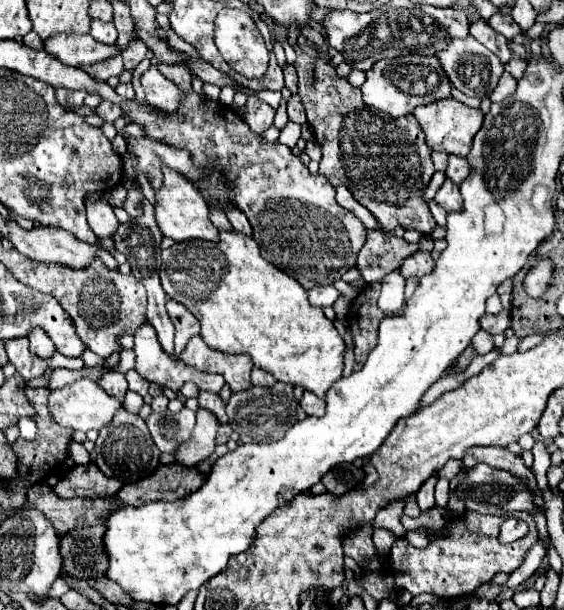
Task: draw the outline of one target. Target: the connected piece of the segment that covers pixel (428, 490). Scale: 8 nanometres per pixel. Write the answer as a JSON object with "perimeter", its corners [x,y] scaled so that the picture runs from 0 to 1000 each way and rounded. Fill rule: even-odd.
{"perimeter":[[[773,779],[762,782],[762,789],[755,789],[755,792],[745,798],[745,805],[738,808],[738,815],[741,815],[741,831],[745,831],[748,841],[755,841],[755,838],[762,838],[762,834],[770,831],[770,795],[773,795],[773,789],[777,789]]]}

